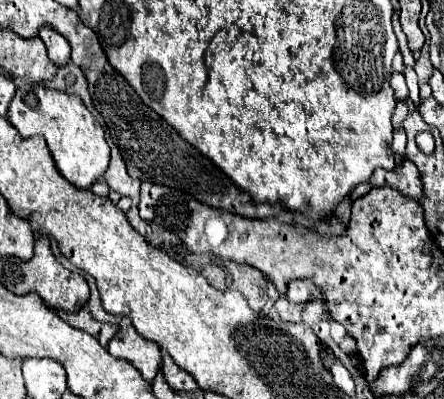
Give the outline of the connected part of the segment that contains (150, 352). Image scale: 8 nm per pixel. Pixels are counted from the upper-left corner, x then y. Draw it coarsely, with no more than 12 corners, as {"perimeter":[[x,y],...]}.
{"perimeter":[[133,325],[109,341],[113,357],[127,359],[145,381],[153,381],[161,363],[157,343],[141,339]]}

